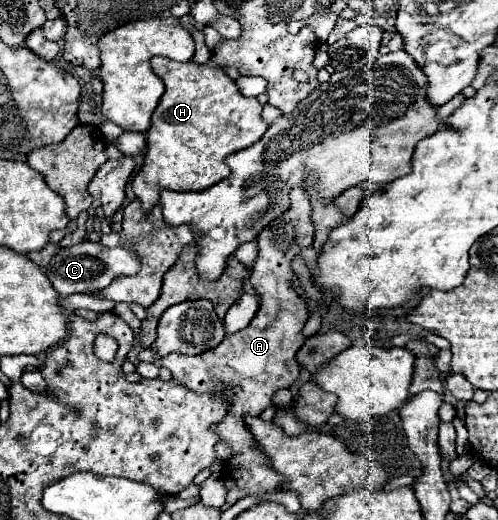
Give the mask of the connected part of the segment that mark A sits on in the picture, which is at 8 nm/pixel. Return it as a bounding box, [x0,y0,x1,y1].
[160,187,314,503]

